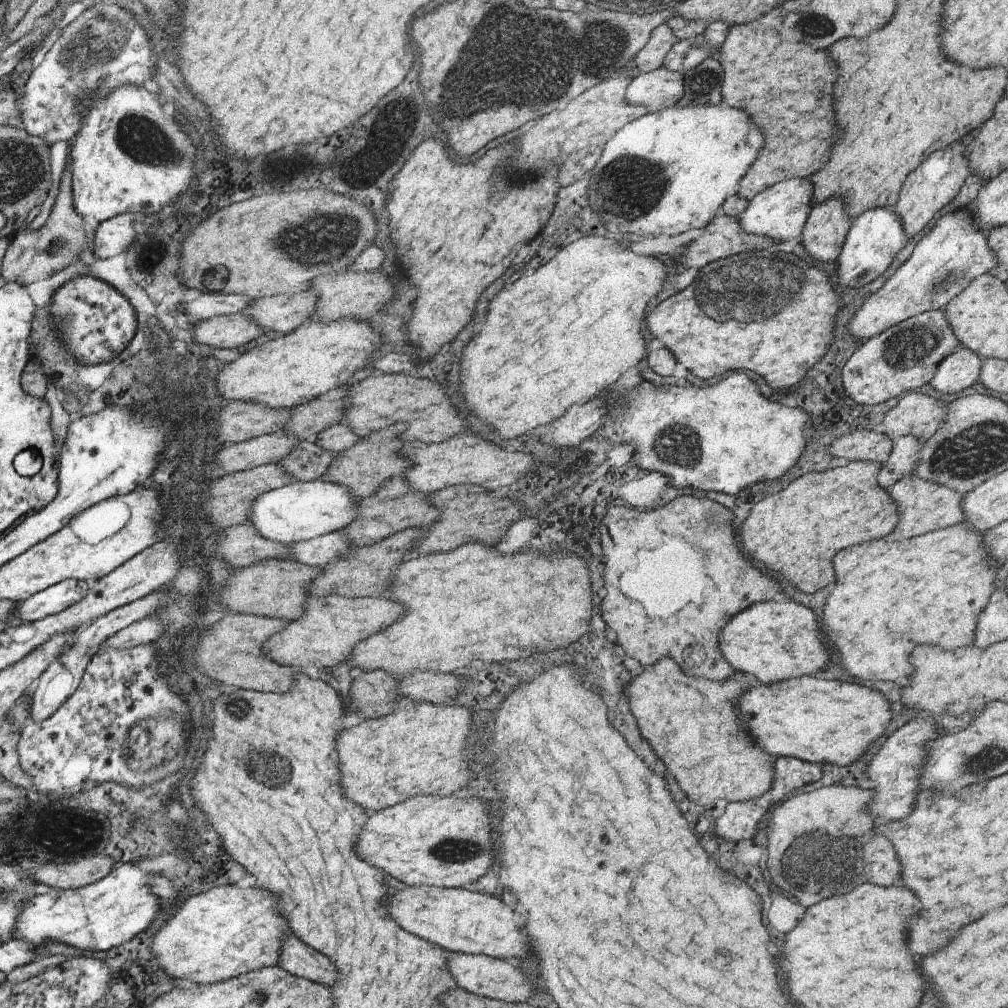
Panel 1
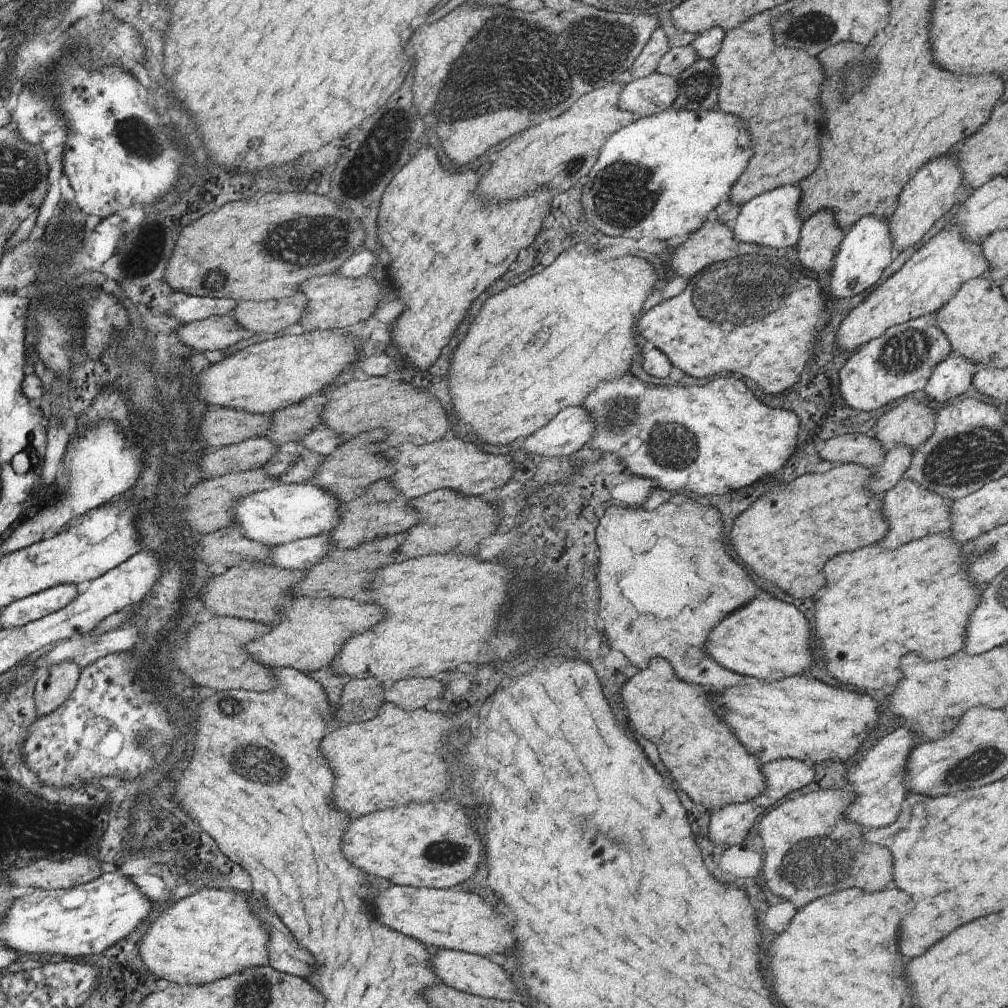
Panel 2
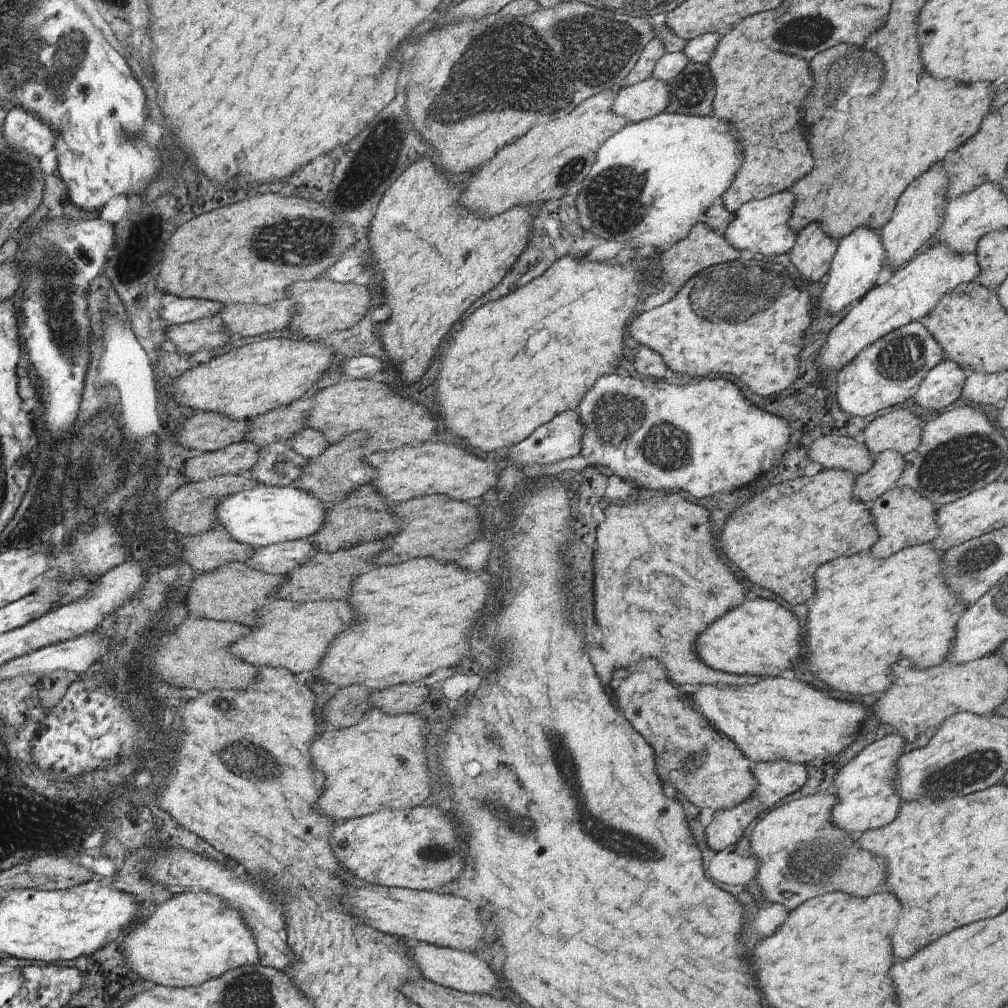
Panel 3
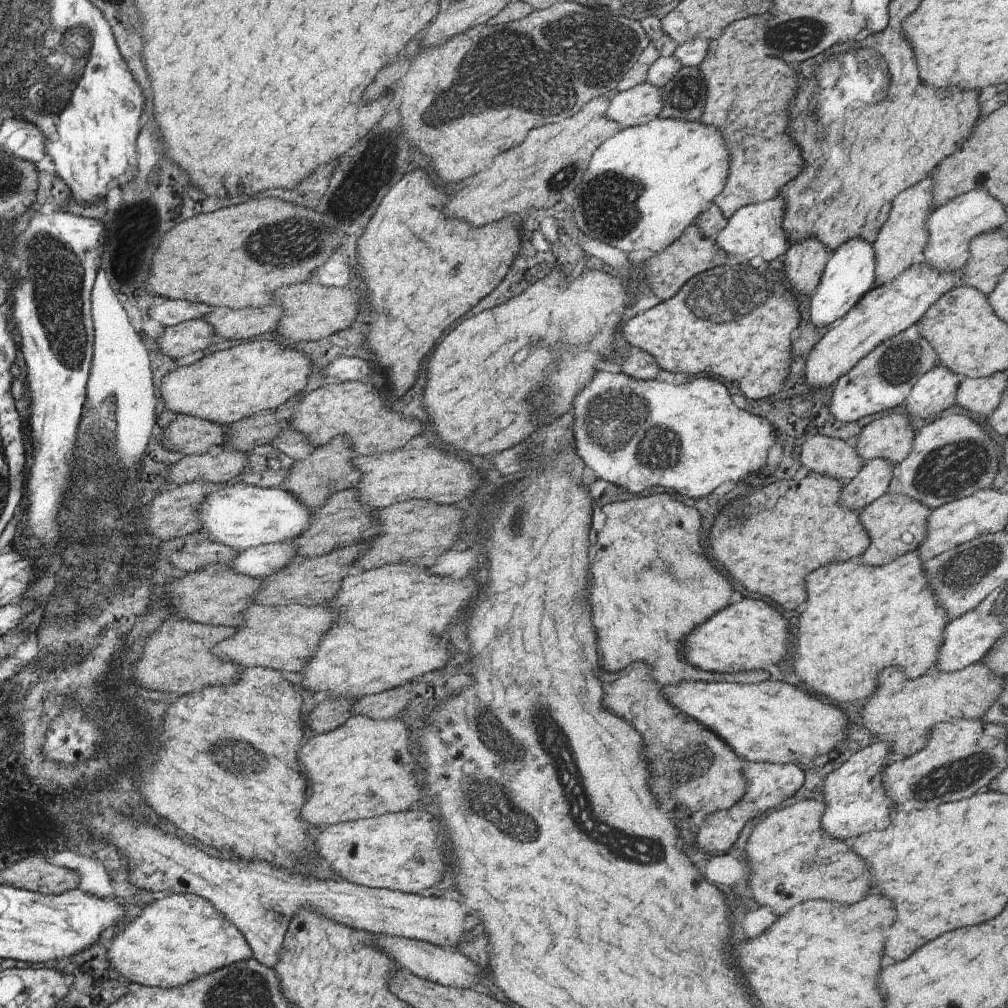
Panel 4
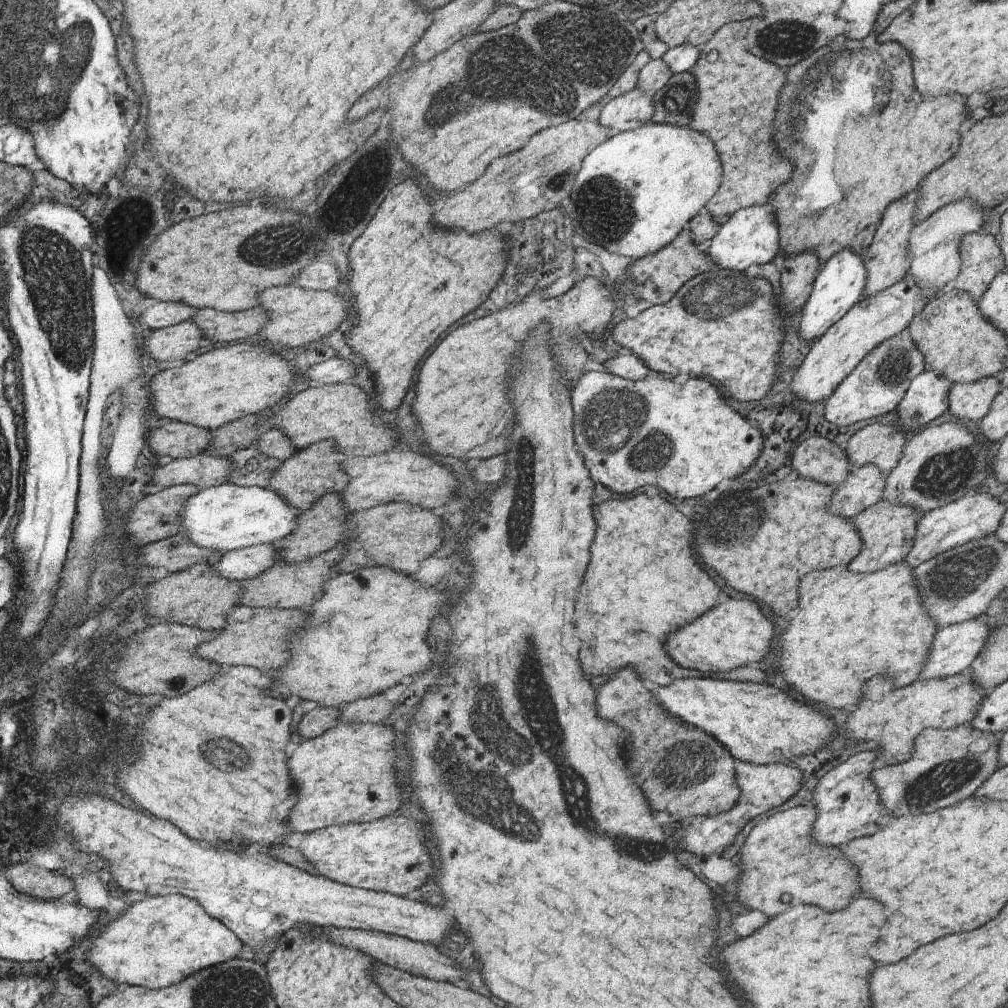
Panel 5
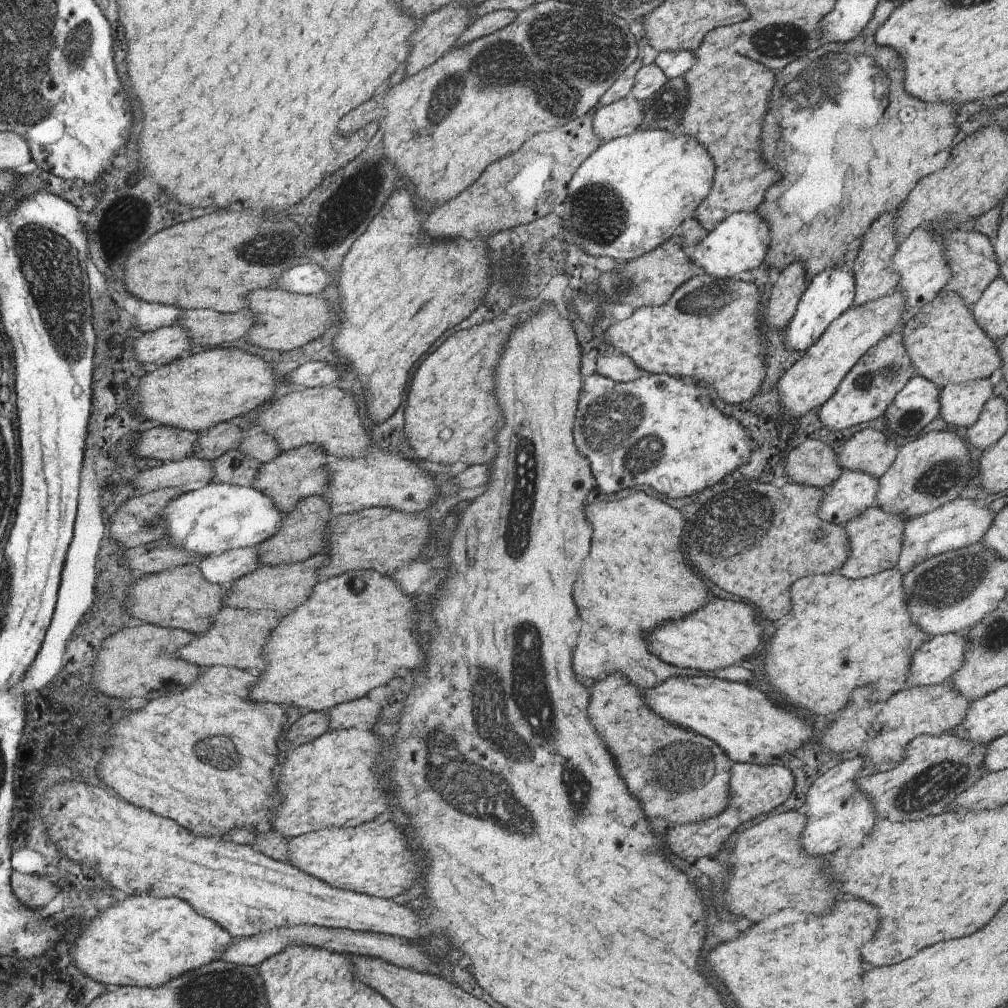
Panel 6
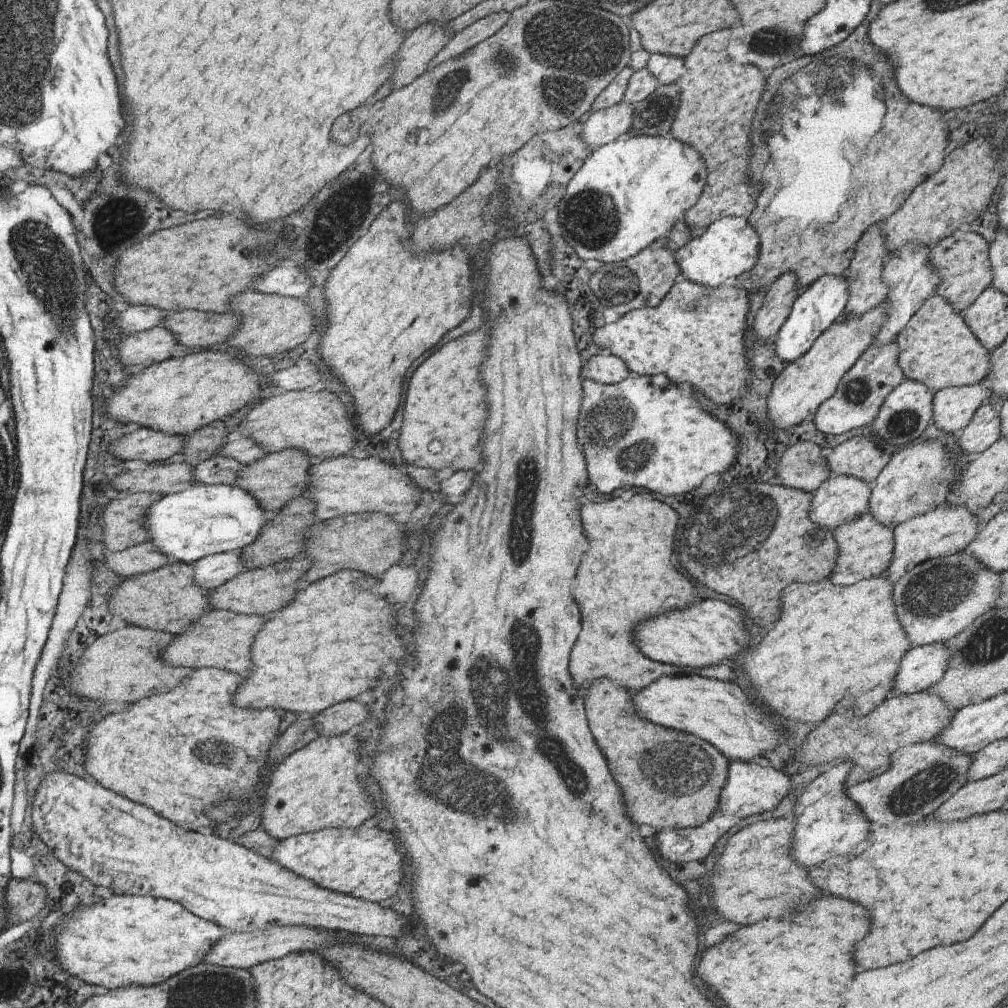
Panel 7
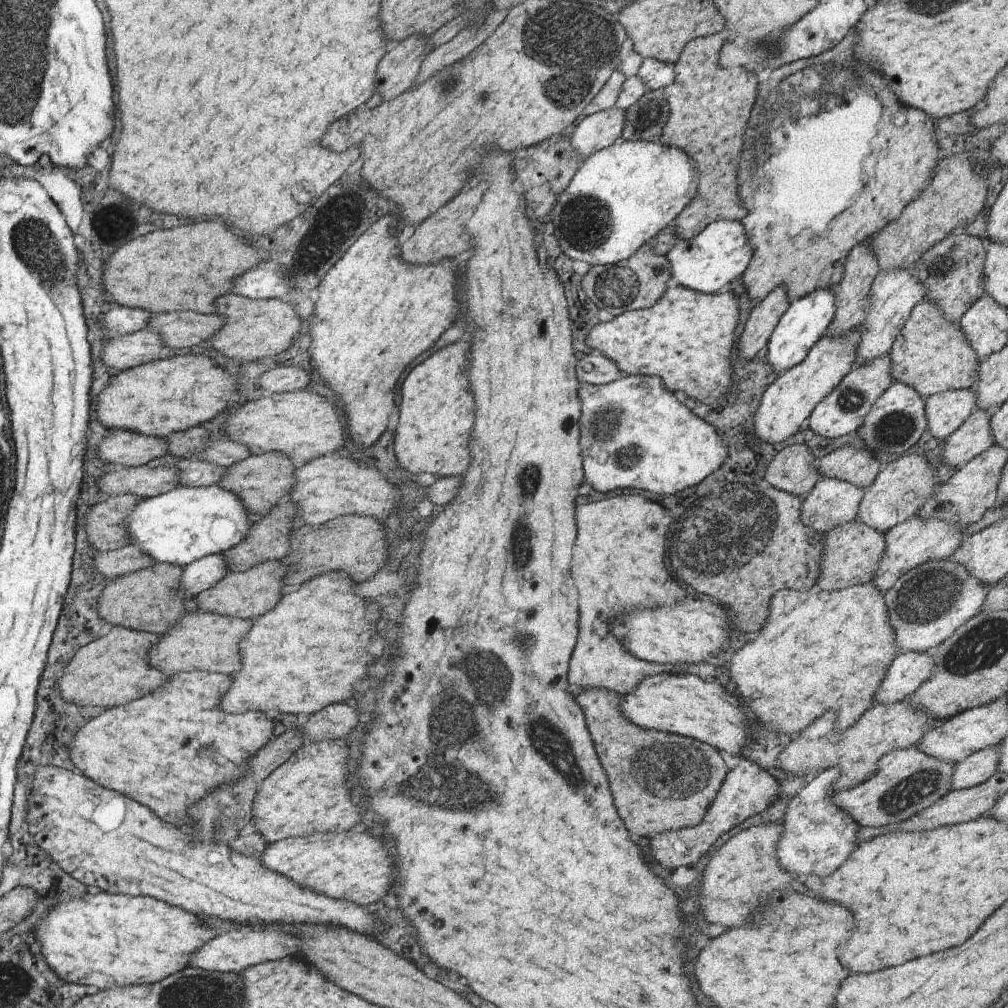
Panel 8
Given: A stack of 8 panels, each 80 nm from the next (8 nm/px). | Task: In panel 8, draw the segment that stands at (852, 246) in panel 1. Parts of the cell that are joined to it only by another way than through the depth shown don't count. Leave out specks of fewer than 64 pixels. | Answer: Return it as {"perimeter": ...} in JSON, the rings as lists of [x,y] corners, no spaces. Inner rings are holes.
{"perimeter":[[[821,288],[790,302],[769,340],[764,354],[775,370],[782,372],[802,362],[815,342],[827,334],[829,324],[836,314],[836,288]]]}

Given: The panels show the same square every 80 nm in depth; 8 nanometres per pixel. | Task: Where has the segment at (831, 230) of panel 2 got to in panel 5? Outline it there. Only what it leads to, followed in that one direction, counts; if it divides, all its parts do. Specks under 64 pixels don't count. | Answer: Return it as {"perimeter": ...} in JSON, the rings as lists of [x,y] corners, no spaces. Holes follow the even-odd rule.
{"perimeter":[[[808,249],[782,258],[780,266],[784,298],[779,301],[778,306],[786,314],[792,315],[808,300],[821,264],[817,254]]]}

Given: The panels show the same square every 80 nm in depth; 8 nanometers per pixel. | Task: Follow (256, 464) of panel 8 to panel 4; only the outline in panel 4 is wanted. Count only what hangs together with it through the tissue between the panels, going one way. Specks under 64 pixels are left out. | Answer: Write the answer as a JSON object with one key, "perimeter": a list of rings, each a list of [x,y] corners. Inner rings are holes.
{"perimeter":[[[336,437],[334,440],[320,445],[315,451],[301,461],[296,461],[290,470],[289,477],[285,482],[286,490],[297,495],[306,506],[319,508],[328,502],[329,497],[352,486],[352,472],[342,472],[344,460],[350,460],[350,454],[356,454],[349,438]]]}

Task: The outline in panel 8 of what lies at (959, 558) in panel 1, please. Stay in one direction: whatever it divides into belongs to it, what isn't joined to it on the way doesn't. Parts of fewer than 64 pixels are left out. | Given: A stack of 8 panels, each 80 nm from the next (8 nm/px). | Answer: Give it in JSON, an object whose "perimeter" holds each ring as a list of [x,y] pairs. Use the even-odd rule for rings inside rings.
{"perimeter":[[[870,581],[869,583],[859,584],[851,586],[847,589],[840,589],[837,591],[825,591],[825,590],[809,590],[807,591],[799,591],[794,589],[780,589],[778,591],[778,594],[775,594],[770,601],[770,608],[769,608],[770,614],[767,616],[767,622],[763,626],[764,630],[761,630],[760,635],[754,639],[753,641],[747,643],[744,648],[740,648],[733,656],[732,662],[730,662],[730,672],[732,672],[732,678],[734,678],[734,684],[738,686],[738,698],[740,698],[740,702],[742,704],[749,706],[754,712],[754,716],[756,716],[761,723],[767,724],[772,730],[778,731],[778,736],[780,732],[785,732],[789,736],[793,737],[796,736],[799,732],[803,731],[809,724],[812,724],[819,716],[822,716],[827,710],[832,710],[832,712],[837,714],[837,729],[839,731],[846,730],[847,728],[850,728],[872,705],[877,704],[874,700],[875,694],[877,693],[877,690],[879,689],[879,686],[882,684],[883,679],[886,678],[887,670],[890,668],[890,665],[894,662],[894,659],[900,654],[899,648],[895,645],[895,630],[893,629],[893,626],[891,625],[889,616],[887,614],[887,606],[885,603],[885,596],[884,593],[882,593],[882,590],[880,590],[873,581]]]}

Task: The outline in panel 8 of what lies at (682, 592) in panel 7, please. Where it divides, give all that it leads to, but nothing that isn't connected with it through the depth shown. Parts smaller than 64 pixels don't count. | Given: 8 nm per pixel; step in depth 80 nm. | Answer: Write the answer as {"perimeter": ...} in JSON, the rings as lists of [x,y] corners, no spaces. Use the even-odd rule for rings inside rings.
{"perimeter":[[[616,494],[609,498],[591,499],[584,508],[578,508],[578,558],[574,558],[574,584],[578,592],[582,594],[582,602],[588,608],[582,608],[581,634],[577,637],[576,648],[570,661],[569,681],[580,688],[598,687],[616,691],[625,696],[632,692],[645,680],[646,677],[660,673],[690,673],[700,678],[708,676],[720,676],[724,674],[724,667],[713,665],[708,662],[697,662],[694,664],[670,665],[649,663],[636,658],[624,645],[622,639],[610,632],[610,620],[624,610],[630,612],[630,608],[642,608],[642,606],[668,606],[676,600],[670,600],[670,596],[676,596],[678,602],[686,598],[686,590],[680,588],[680,584],[670,576],[666,564],[664,564],[664,540],[668,534],[672,522],[672,514],[668,508],[648,500],[642,494]]]}

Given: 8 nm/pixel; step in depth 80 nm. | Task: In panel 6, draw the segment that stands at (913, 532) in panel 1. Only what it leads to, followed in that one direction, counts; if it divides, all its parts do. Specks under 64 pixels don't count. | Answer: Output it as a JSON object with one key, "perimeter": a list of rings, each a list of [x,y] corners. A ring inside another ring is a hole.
{"perimeter":[[[878,504],[847,522],[844,528],[851,544],[851,553],[840,572],[849,579],[861,579],[896,567],[902,550],[905,522],[906,518],[902,515],[887,513]]]}

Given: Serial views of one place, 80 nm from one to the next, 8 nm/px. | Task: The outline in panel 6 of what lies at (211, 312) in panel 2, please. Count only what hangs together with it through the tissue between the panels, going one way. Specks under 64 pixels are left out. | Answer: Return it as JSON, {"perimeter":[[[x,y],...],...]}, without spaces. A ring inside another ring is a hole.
{"perimeter":[[[144,303],[134,316],[134,324],[138,330],[147,333],[148,331],[178,324],[185,312],[185,309],[177,306],[162,303]]]}

